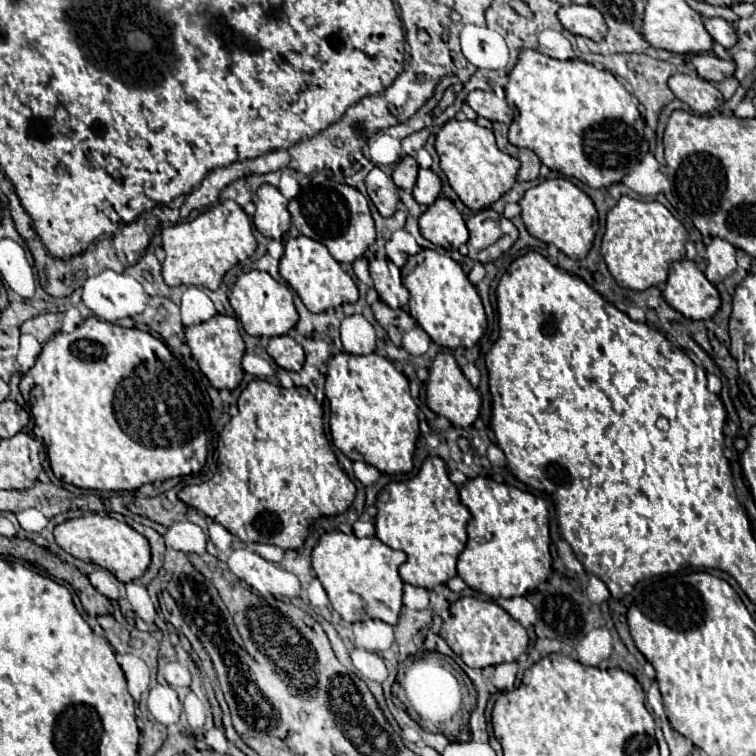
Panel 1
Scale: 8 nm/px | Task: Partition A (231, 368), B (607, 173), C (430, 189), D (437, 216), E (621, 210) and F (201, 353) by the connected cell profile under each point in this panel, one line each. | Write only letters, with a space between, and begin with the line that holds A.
A F
B
C
D
E

